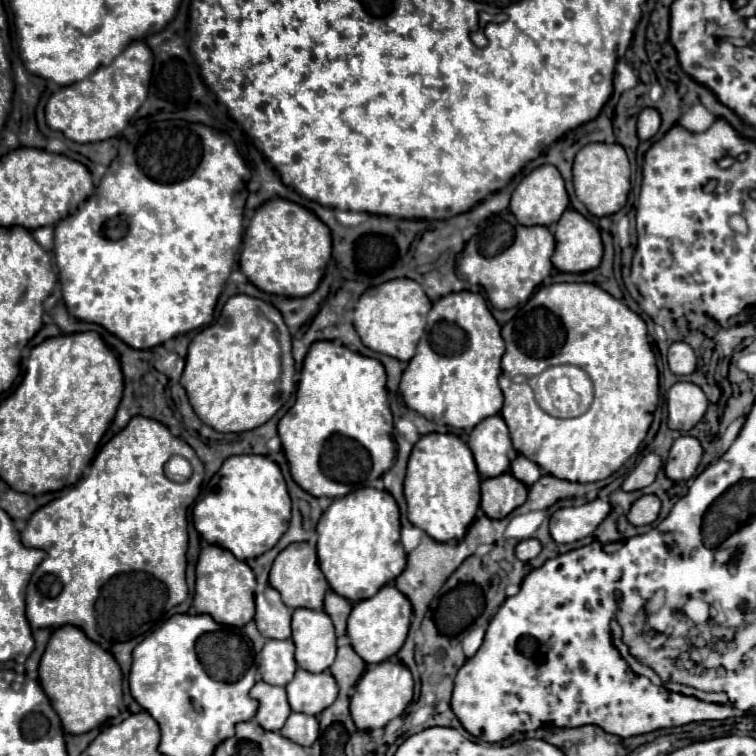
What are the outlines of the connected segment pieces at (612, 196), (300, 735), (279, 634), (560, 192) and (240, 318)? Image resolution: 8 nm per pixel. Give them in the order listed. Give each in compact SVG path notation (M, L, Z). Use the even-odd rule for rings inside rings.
M588 143L582 147L574 159L574 189L576 197L596 217L606 217L620 211L630 191L630 163L624 147L618 143Z
M292 713L288 717L288 723L280 729L280 733L286 739L290 739L290 741L294 741L294 743L298 743L298 745L308 749L318 739L318 721L312 715Z
M266 587L256 595L256 625L266 639L288 639L290 637L290 617L292 609L280 599L280 593Z
M542 165L520 181L510 199L510 211L520 225L552 225L568 207L568 193L560 171L554 165Z
M250 295L230 297L220 317L192 339L182 387L198 419L220 433L240 433L264 425L296 387L290 333L282 313Z

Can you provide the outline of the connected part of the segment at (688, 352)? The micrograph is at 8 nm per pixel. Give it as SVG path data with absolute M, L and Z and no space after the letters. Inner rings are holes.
M672 343L668 349L668 367L674 375L690 375L696 369L696 353L694 349L684 343Z

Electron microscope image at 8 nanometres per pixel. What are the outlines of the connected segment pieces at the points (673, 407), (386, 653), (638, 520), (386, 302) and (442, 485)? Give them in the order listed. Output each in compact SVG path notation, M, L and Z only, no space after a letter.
M674 383L668 391L668 427L688 433L706 413L708 399L694 383Z
M384 585L374 597L364 599L354 605L350 617L348 617L348 637L352 641L354 651L368 663L376 665L392 655L396 655L408 635L410 629L410 617L412 617L412 605L400 591L396 591L394 585Z
M642 495L628 511L628 521L632 525L650 525L660 513L660 499L656 495Z
M392 279L378 287L368 289L356 303L354 327L366 347L372 351L390 355L398 361L410 361L416 353L416 345L424 335L426 317L432 303L424 289L412 279Z
M428 433L422 435L420 441L414 445L410 461L408 461L408 473L404 479L404 497L408 503L408 521L422 531L426 531L434 541L448 543L452 539L462 539L470 527L470 523L476 520L476 512L480 507L480 473L476 471L476 463L472 457L470 447L454 433Z

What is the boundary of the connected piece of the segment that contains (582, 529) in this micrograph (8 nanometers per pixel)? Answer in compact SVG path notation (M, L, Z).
M602 499L578 507L564 507L550 517L550 535L556 543L574 543L588 537L610 513L610 503Z

